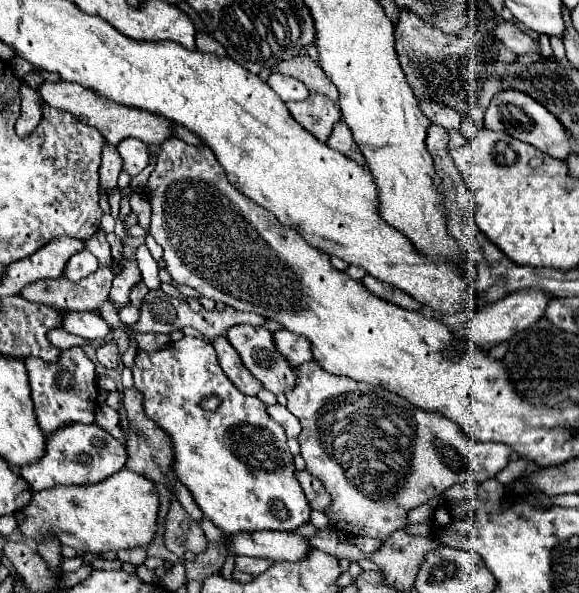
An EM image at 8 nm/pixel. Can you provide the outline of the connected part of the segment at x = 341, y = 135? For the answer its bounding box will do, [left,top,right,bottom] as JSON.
[327,120,365,166]

